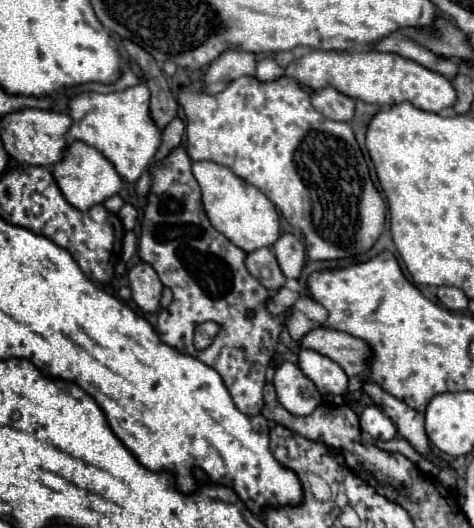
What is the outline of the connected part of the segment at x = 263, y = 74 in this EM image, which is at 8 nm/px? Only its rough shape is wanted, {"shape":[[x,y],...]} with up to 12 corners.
{"shape":[[263,58],[257,64],[259,80],[277,80],[285,74],[273,58]]}

